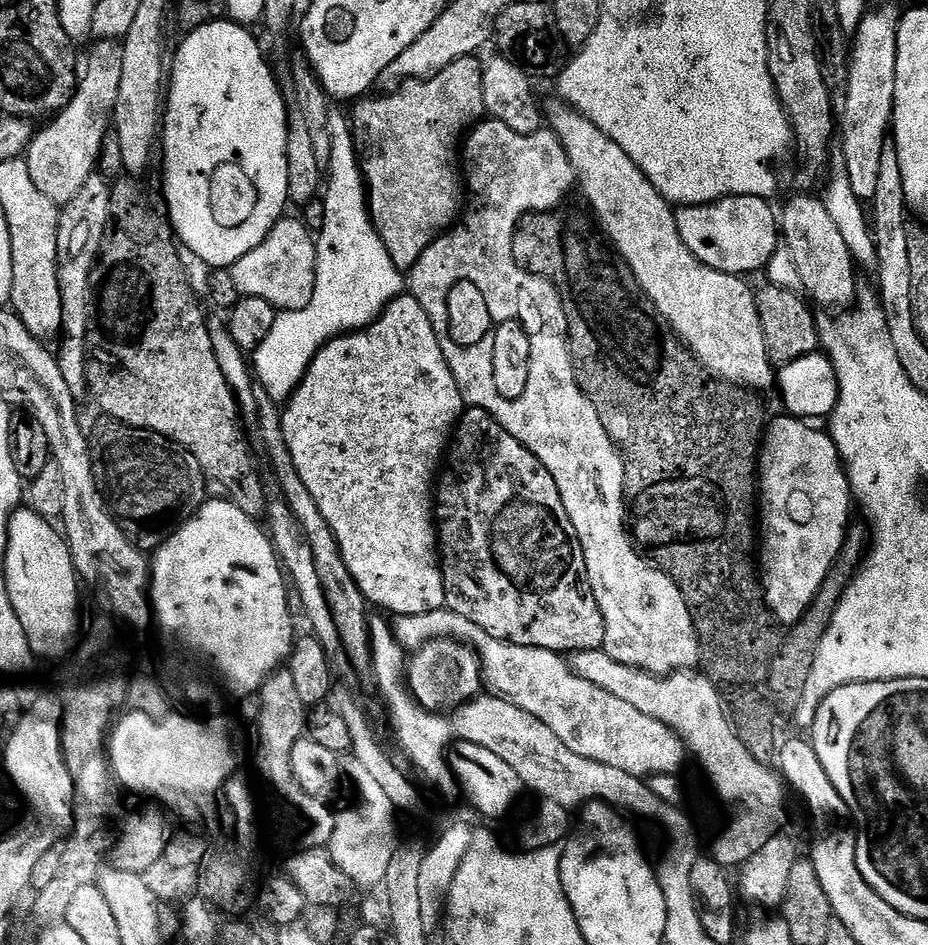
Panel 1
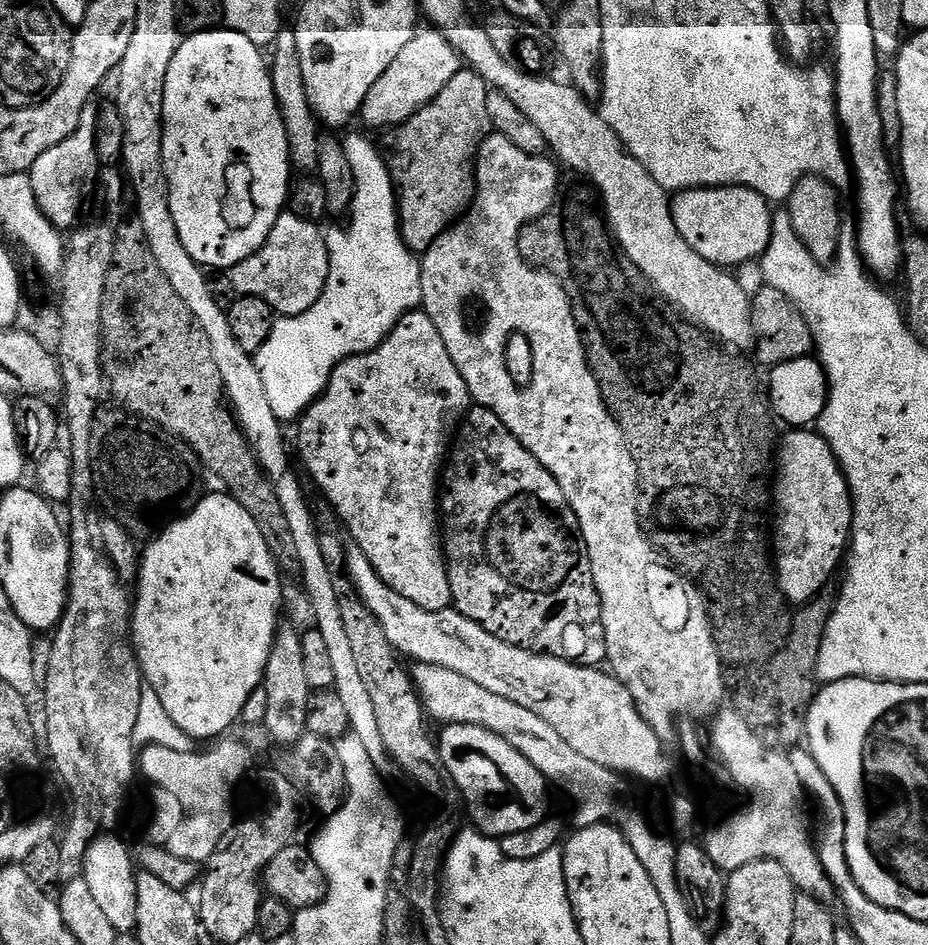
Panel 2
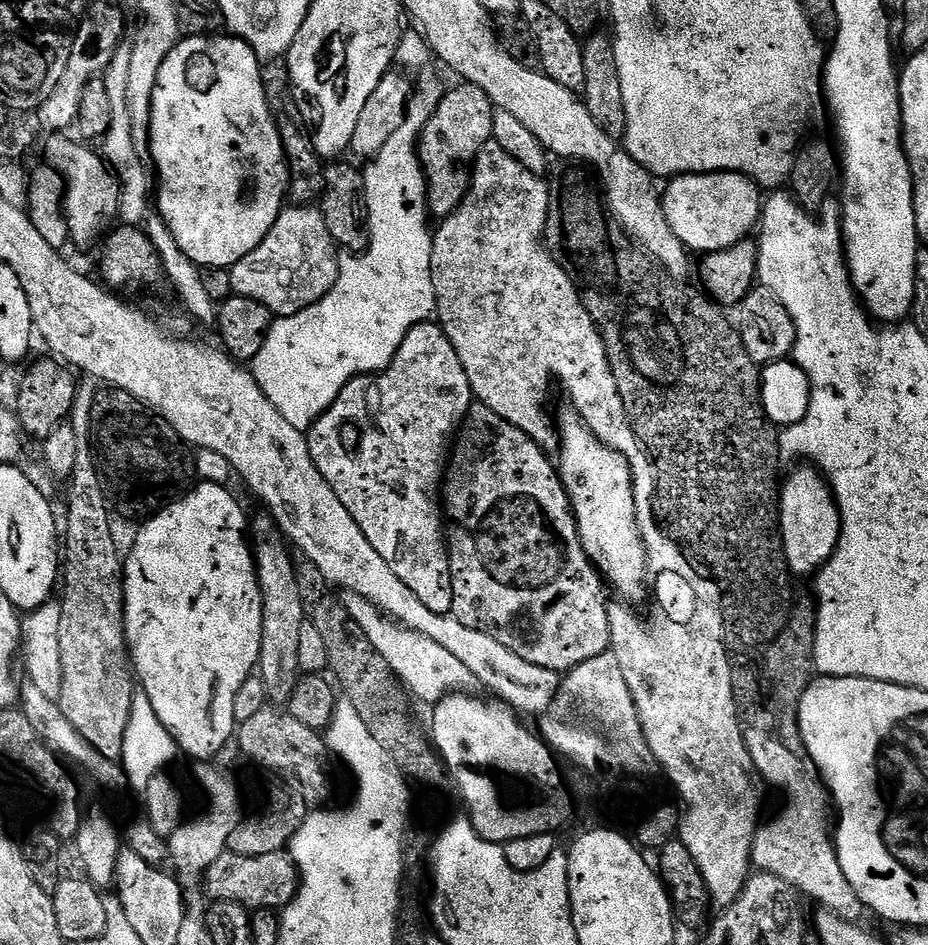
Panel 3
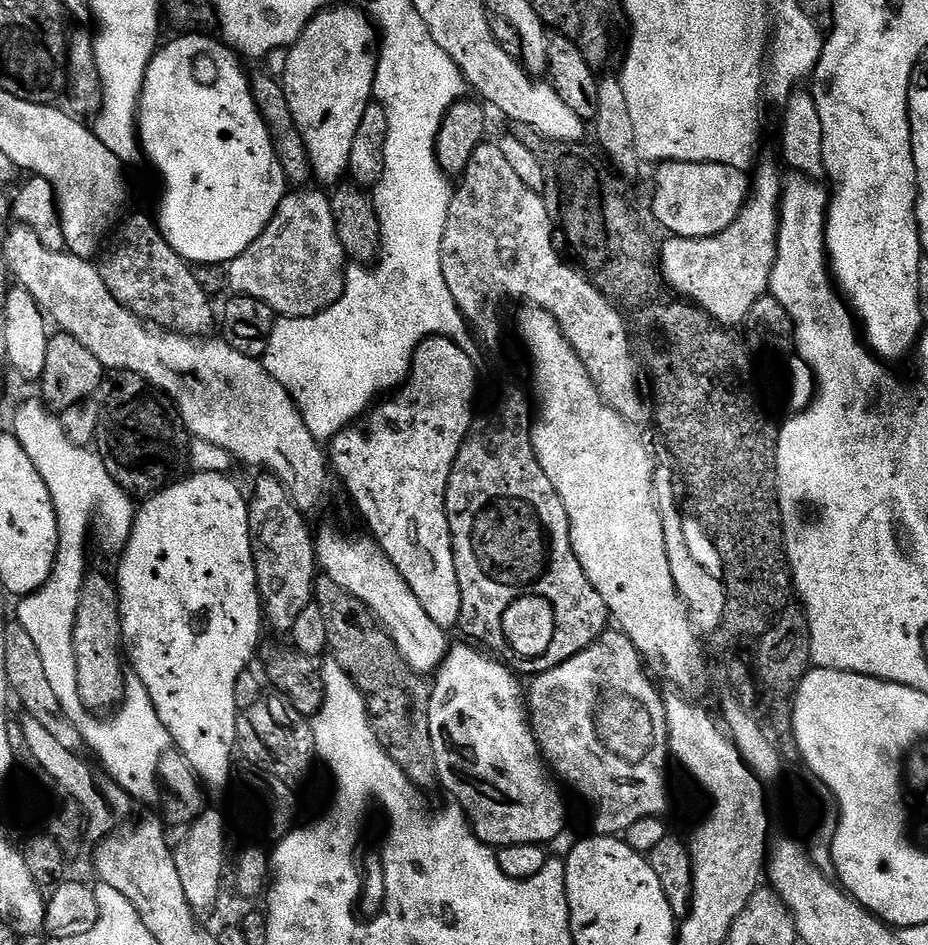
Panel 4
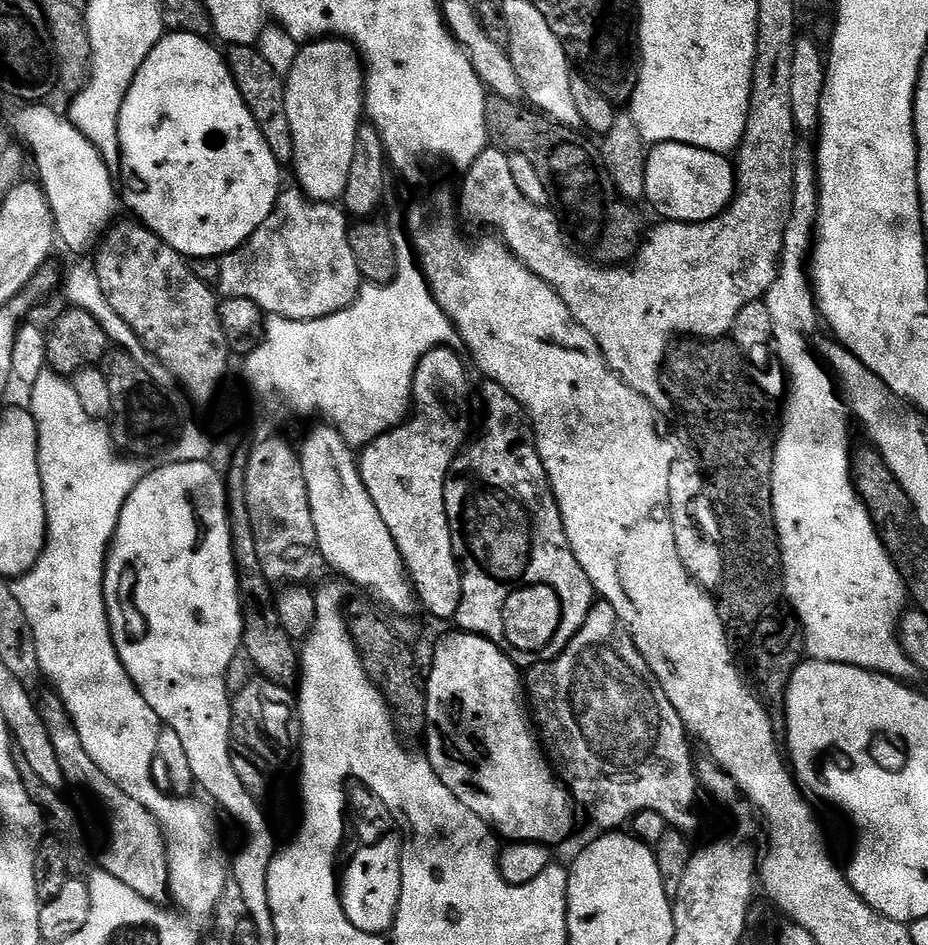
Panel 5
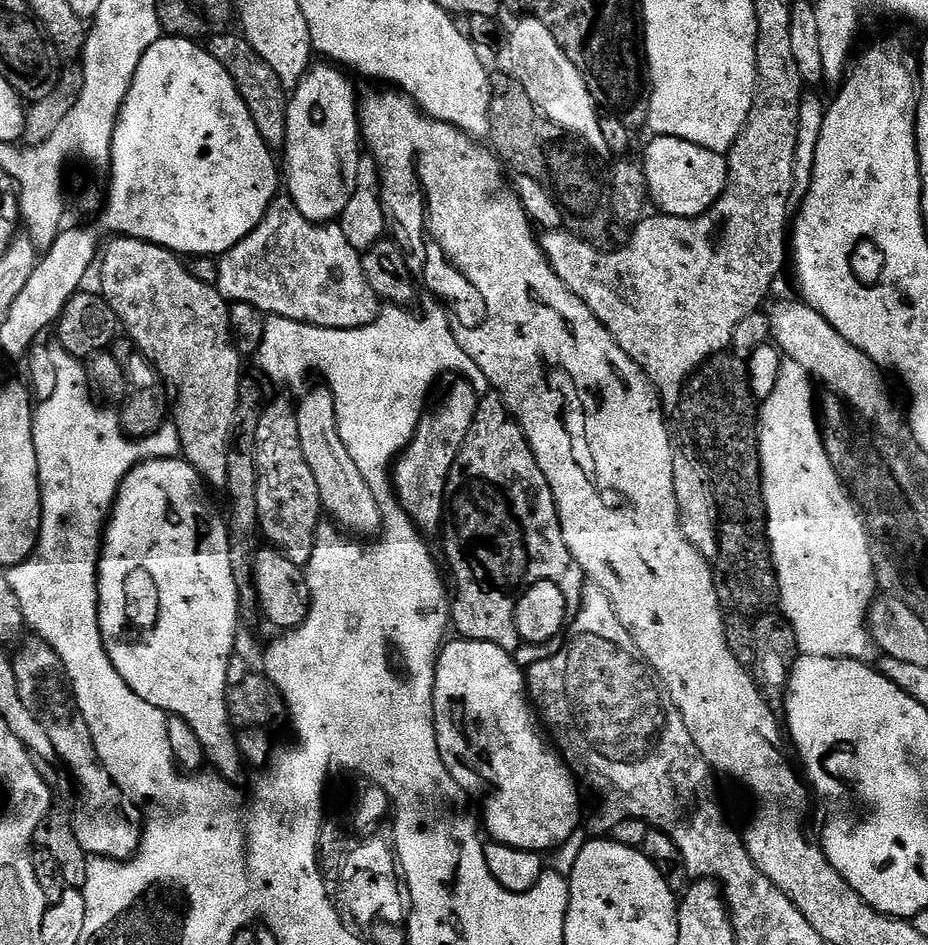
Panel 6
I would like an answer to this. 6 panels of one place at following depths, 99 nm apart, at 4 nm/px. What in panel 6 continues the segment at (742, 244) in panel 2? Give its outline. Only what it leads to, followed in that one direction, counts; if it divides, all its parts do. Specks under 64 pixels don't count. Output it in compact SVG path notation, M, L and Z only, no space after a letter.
M673 136L651 137L642 157L648 194L666 216L700 216L715 206L728 185L728 162L721 153Z

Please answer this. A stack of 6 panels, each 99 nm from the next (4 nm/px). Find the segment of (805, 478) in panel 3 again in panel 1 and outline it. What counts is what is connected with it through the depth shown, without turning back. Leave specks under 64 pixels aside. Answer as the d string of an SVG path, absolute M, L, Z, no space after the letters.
M780 414L776 421L769 423L766 428L766 435L762 441L762 447L758 457L758 508L762 513L762 548L768 551L768 557L762 560L762 583L764 586L764 601L768 604L773 617L781 625L791 626L796 624L808 607L814 602L826 574L832 568L833 562L838 558L838 554L844 545L844 535L848 533L848 526L852 508L854 509L854 497L852 485L848 483L848 474L844 471L844 463L840 460L840 455L836 449L836 443L832 440L827 431L819 432L816 428L811 428L809 421L804 418L797 418L787 414Z

